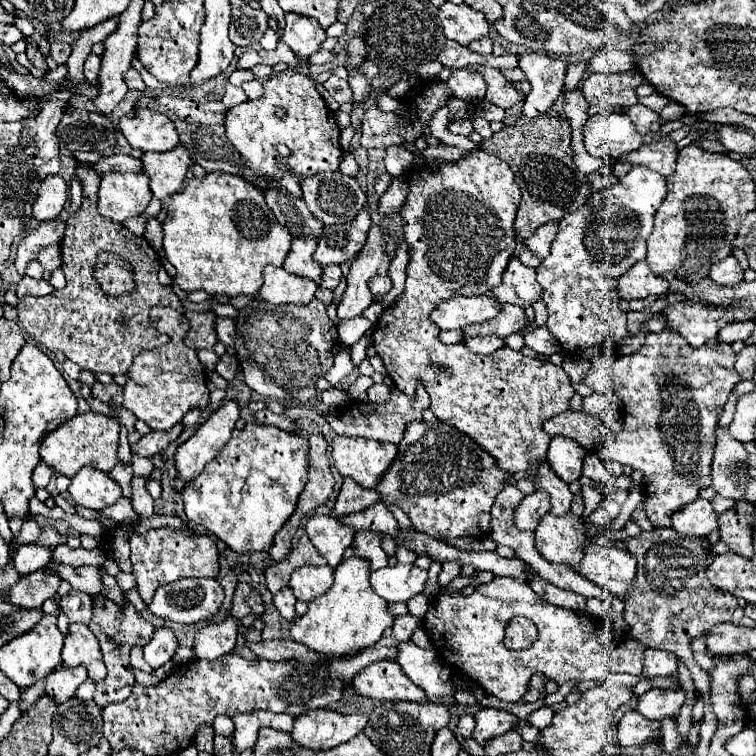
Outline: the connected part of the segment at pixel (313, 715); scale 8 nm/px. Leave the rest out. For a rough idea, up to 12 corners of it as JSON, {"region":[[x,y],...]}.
{"region":[[315,709],[295,719],[291,737],[331,749],[361,733],[367,715]]}

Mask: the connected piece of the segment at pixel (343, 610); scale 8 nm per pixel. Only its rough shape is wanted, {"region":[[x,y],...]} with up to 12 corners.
{"region":[[349,557],[331,589],[295,619],[291,639],[319,655],[353,655],[395,615]]}

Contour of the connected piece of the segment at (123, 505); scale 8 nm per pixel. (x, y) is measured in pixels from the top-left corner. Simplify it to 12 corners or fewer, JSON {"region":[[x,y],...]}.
{"region":[[121,497],[105,513],[113,521],[133,519],[137,515],[127,497]]}

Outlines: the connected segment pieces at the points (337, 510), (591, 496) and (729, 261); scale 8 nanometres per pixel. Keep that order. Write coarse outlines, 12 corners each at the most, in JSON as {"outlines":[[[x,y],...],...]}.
{"outlines":[[[345,479],[331,515],[359,513],[381,501],[377,491]],[[583,487],[583,517],[599,505],[601,493],[595,487]],[[733,255],[717,261],[709,277],[719,285],[743,281],[743,269]]]}

